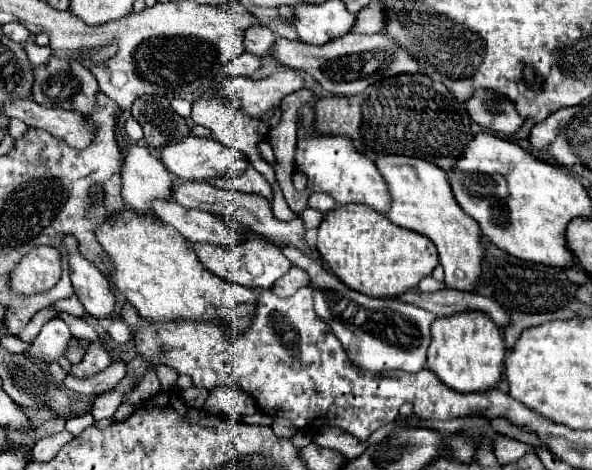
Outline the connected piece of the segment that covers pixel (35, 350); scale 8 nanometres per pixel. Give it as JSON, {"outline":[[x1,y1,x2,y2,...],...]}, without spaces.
{"outline":[[59,317,57,319,51,319,43,325,41,333,37,335,37,339,33,341,31,345,31,357,33,359,39,359,43,357,47,363,53,361,53,359,59,359,59,363,63,365,67,359,63,357,65,349,67,349,67,343,71,339,71,331,67,327,65,321,61,321]]}

